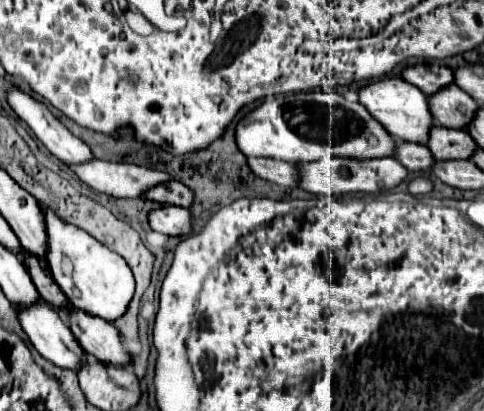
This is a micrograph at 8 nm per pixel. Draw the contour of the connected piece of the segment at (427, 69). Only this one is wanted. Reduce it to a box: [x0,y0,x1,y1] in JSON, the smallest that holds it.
[403,63,455,95]

